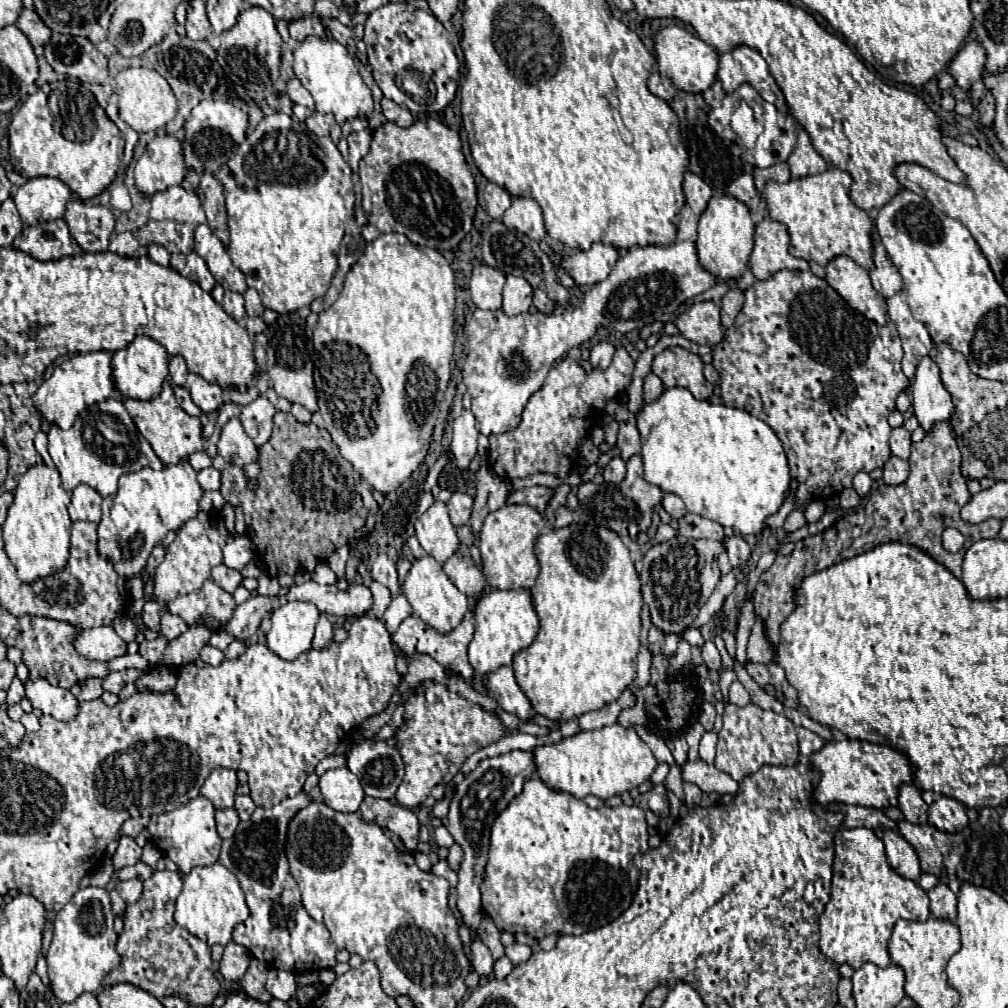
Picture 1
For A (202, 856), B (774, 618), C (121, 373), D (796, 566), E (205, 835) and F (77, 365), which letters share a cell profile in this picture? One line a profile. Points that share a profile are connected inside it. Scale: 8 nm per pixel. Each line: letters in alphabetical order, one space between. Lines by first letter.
A E
B D
C
F

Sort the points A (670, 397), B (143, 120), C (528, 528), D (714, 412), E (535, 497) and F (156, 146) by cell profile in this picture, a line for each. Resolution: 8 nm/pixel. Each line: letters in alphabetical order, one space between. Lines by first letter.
A D
B
C
E
F

